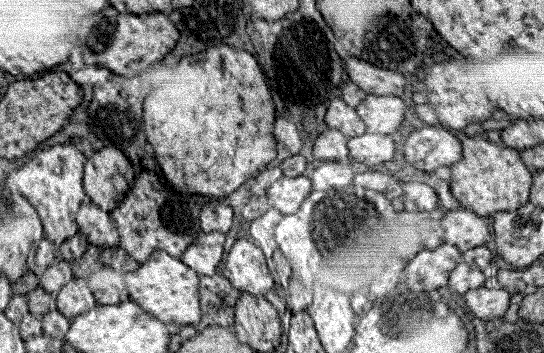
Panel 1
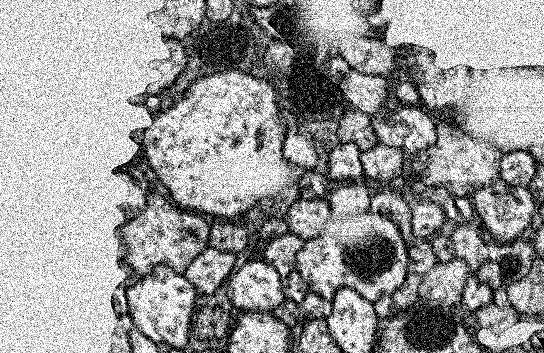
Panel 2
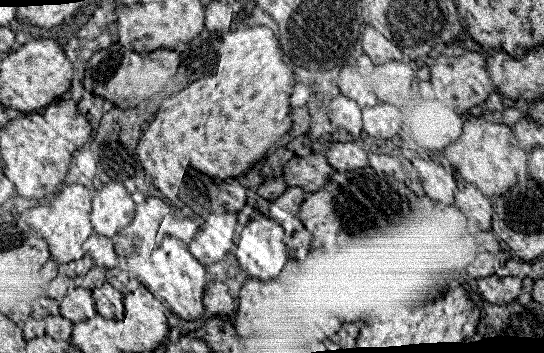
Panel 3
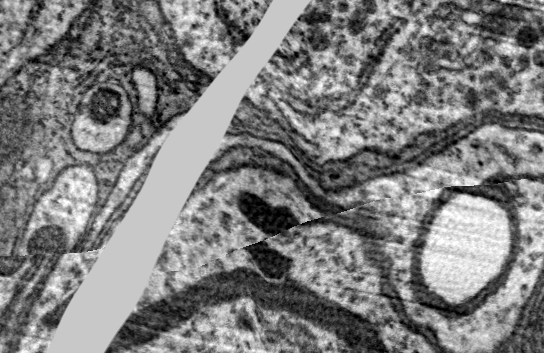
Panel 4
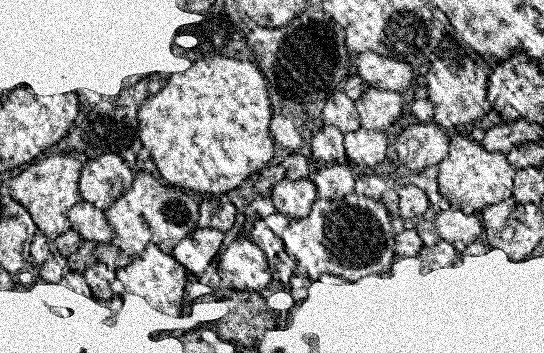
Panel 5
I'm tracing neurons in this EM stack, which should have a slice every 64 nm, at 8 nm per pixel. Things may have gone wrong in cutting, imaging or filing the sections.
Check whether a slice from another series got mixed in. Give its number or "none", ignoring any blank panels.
4

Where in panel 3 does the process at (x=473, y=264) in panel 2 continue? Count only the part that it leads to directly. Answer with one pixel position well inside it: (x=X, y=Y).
(x=473, y=203)

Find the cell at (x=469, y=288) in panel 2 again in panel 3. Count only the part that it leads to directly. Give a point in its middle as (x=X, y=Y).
(x=481, y=268)

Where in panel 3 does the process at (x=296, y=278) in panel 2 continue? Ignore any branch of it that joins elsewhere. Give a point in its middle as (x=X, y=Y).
(x=302, y=249)

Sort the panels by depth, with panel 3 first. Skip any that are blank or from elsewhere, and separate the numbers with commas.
3, 1, 5, 2

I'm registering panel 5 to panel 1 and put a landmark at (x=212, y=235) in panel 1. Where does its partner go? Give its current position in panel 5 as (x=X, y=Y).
(x=212, y=231)

